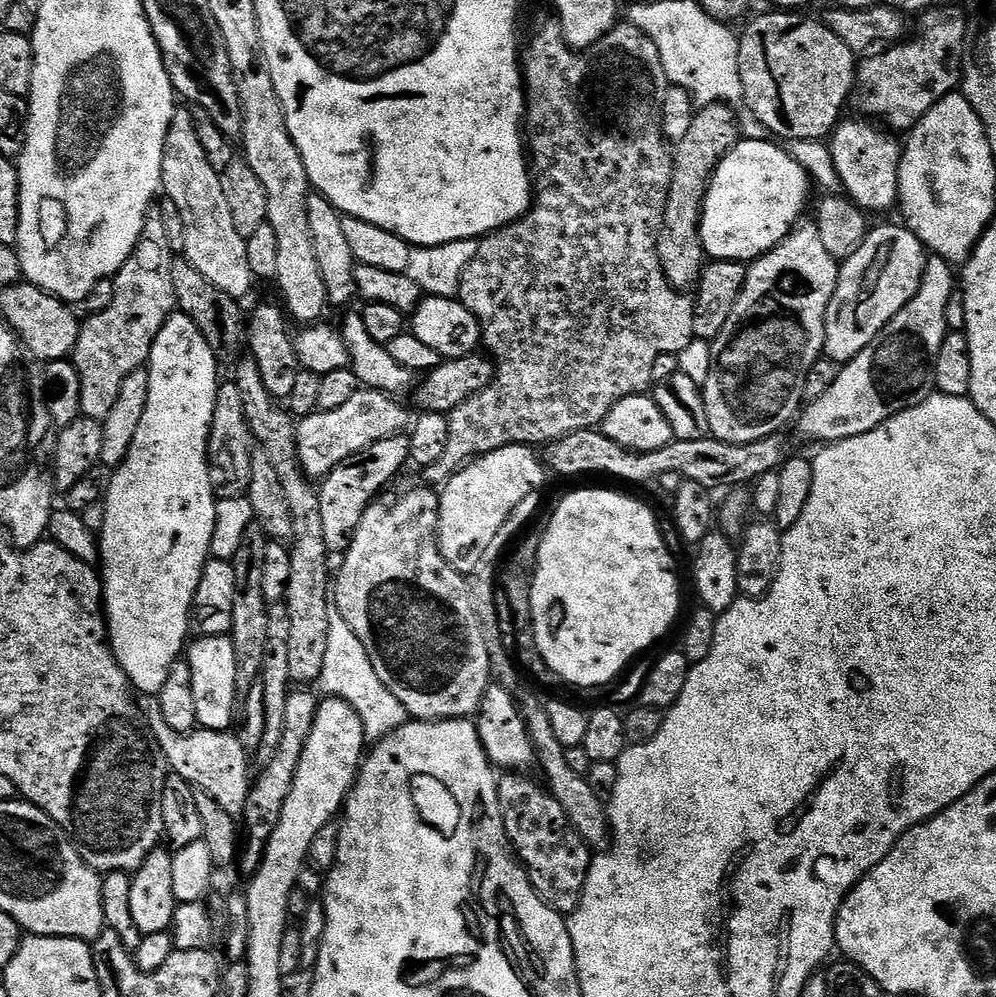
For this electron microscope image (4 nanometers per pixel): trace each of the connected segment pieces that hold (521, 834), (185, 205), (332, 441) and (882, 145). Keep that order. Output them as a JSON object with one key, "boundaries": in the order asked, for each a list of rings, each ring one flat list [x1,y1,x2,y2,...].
{"boundaries":[[[504,774,499,777,500,813,504,829,534,890,559,916,569,917,580,905,584,883,592,865,593,849,581,838,566,810,543,783,535,784,528,774]],[[177,110,170,122,170,130,166,134,166,146,162,154,162,185,163,195,182,214,184,223,184,247,183,255,189,264,198,270,198,274,204,275,206,282,210,282,220,292,225,292,237,298,244,298,244,295,254,285,254,277,250,270,250,262,246,262,246,240,234,230,234,218,230,214,230,206,226,202,226,194,222,194,222,182,220,172,215,168,214,160,207,156,198,140,198,131,195,130,194,118,187,110]],[[361,390,354,394,354,398,350,398,350,402,338,406,338,410,317,410,301,419,296,425,296,433,300,465,305,476,313,482,319,482,330,474,330,470,334,470,334,466,358,454,358,450,366,450,366,446,374,446,374,442,401,435,409,420,403,406,396,400,399,399,387,392]],[[855,118,856,120,841,119,836,125,831,137,830,147,834,170,840,176,840,187,846,193,848,199,863,208,865,213,884,212,887,208,895,209,900,195,900,154,901,141,896,141,891,131,879,123,868,118]]]}

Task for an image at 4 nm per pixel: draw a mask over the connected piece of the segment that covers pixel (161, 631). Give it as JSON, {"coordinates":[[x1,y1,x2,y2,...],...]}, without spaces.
{"coordinates":[[179,310,173,312,162,326,146,365,148,373,146,414,142,414,142,422,138,422,138,431,134,434,134,442,130,442,130,450,124,461,111,473,106,484,106,491,102,497,105,504,105,525,98,533,100,546,98,568,102,573,102,583,104,585,104,607,102,611,105,620,108,622,108,642,112,645,112,653,116,655,116,660,122,666,124,673,127,674,129,685,140,694,158,694,162,690,162,686,166,686,166,678,170,674,172,665,181,659,182,653,190,640,189,616,192,612,194,594,198,590,202,570,207,566,212,551,218,493,212,489,213,473,210,471,208,462,208,439,210,438,214,406,216,405,216,390,218,387,216,368,218,369,218,361,215,354,210,350,206,338,202,338,202,330,198,330,198,326,194,326,194,322,190,322,190,318,184,312]]}

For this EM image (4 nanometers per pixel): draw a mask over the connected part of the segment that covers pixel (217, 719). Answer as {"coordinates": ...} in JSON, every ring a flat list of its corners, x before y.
{"coordinates":[[227,635,197,636,187,645,186,659,190,666,190,682,194,682,194,707,198,710,197,725,212,732,224,732,238,716,235,694,237,663,234,660,234,642]]}

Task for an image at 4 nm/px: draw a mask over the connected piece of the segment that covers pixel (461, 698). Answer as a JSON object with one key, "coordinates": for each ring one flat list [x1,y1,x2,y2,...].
{"coordinates":[[431,487,408,488,405,492,396,492,393,496,384,494,379,497,362,514,362,522,358,522,358,530,352,536,352,545,343,553,340,564,340,573,334,576,334,607,341,611,342,618,346,620,350,629,358,636,358,640,365,647,374,671,387,690,394,694,405,707,407,715,414,720,466,720,475,717,480,711,480,703,488,685,493,683,491,676,490,657,486,654,479,636,478,622,475,620,473,607,470,606,470,590,468,581,458,570,454,570,442,558,440,543,436,537,438,518,440,517,440,497]]}

